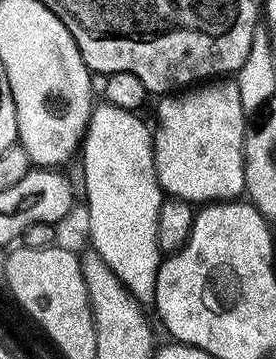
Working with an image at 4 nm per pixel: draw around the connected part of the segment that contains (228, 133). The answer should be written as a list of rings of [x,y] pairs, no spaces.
[[[212,79],[199,87],[159,98],[154,121],[154,167],[169,198],[189,203],[219,203],[244,193],[246,114],[232,79]]]

